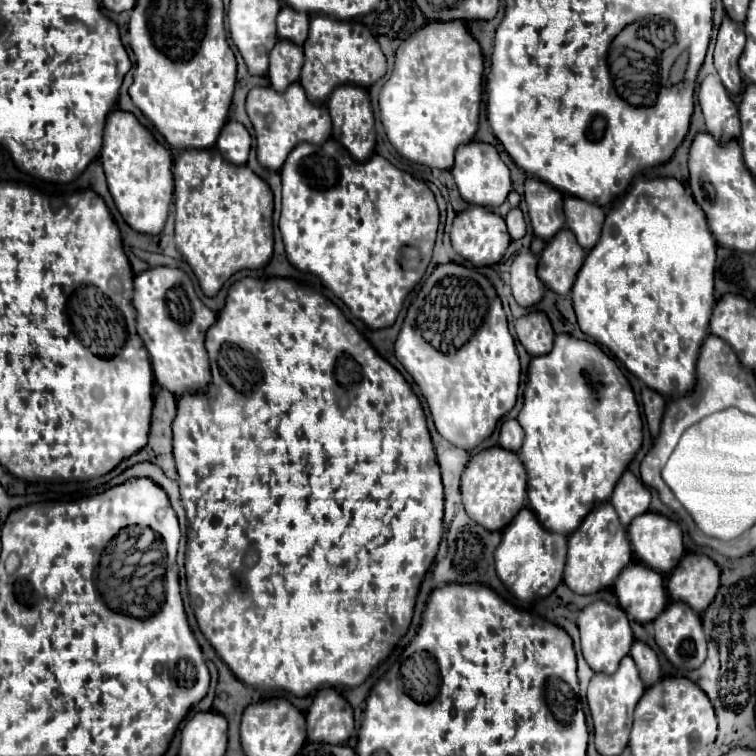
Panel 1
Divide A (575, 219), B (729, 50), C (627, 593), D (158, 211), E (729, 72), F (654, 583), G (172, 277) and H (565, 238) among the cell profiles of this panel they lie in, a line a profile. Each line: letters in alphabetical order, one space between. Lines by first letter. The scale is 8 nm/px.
A
B E
C F
D
G
H

